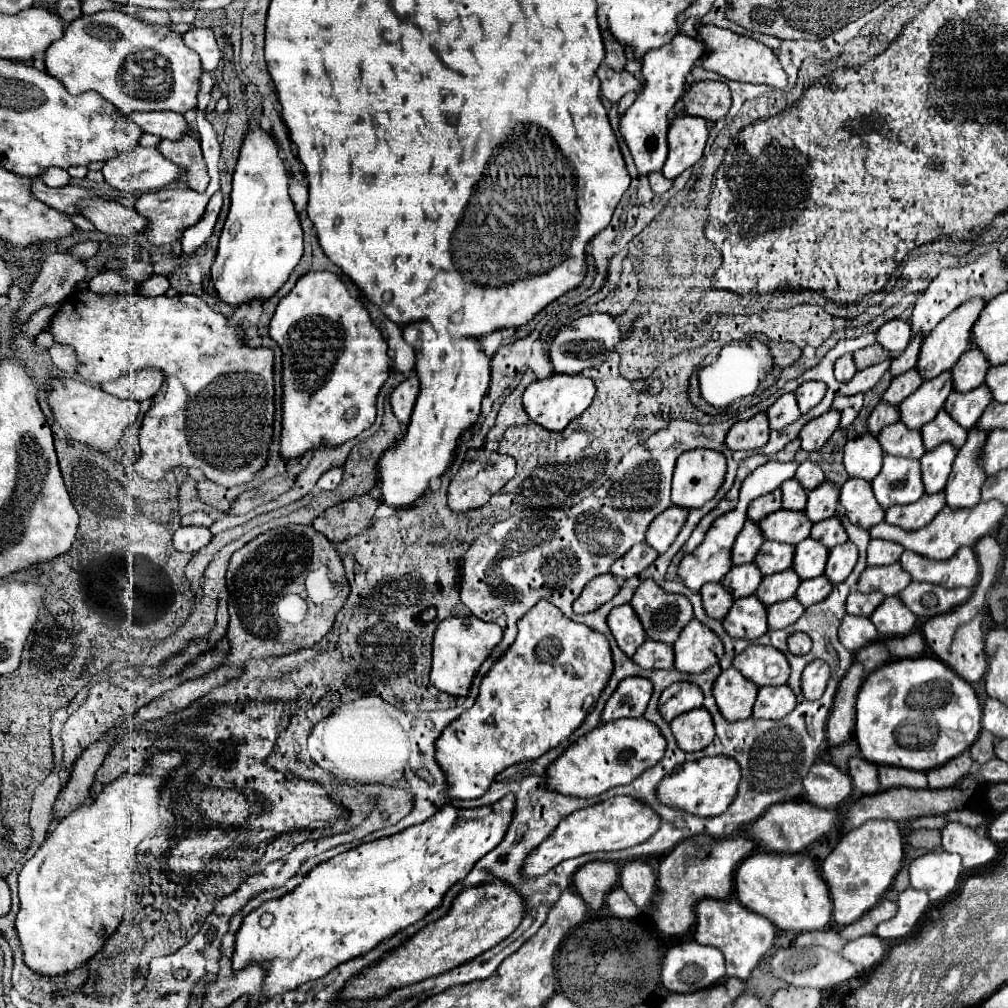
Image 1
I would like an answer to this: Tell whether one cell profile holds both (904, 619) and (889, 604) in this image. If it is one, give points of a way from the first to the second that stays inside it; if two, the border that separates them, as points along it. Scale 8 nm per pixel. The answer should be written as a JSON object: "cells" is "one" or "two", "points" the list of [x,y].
{"cells":"one","points":[[898,614]]}

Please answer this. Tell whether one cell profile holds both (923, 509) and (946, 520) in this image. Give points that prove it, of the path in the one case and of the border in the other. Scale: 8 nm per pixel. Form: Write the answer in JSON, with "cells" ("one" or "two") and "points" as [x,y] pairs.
{"cells":"two","points":[[884,520],[908,532],[918,531],[933,521],[946,506]]}

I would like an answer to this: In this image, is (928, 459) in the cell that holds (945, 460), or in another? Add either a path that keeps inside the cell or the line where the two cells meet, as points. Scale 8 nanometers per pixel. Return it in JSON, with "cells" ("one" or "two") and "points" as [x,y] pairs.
{"cells":"one","points":[[938,459]]}

